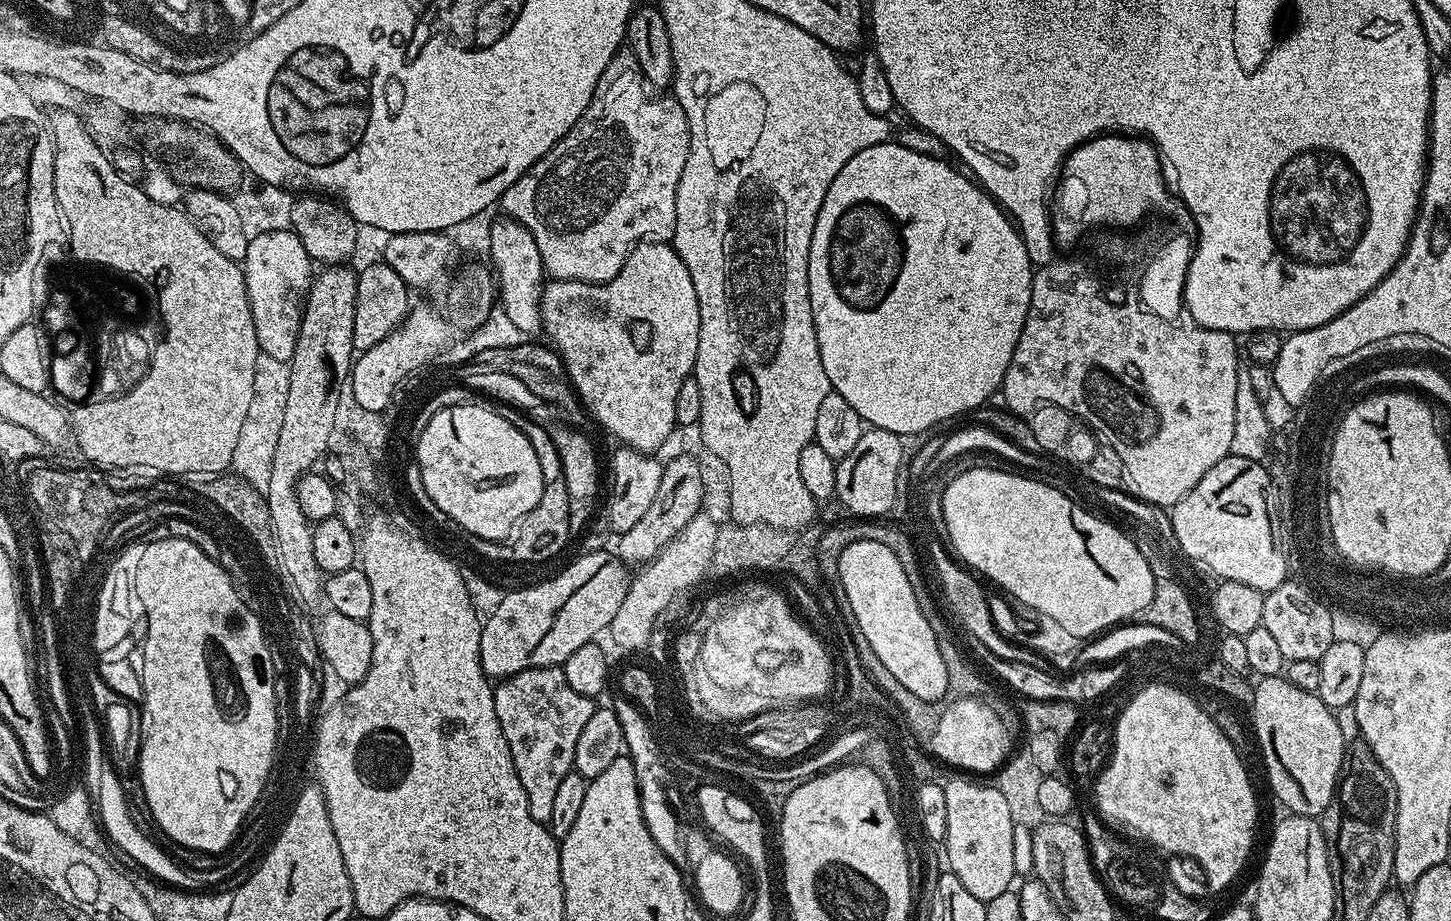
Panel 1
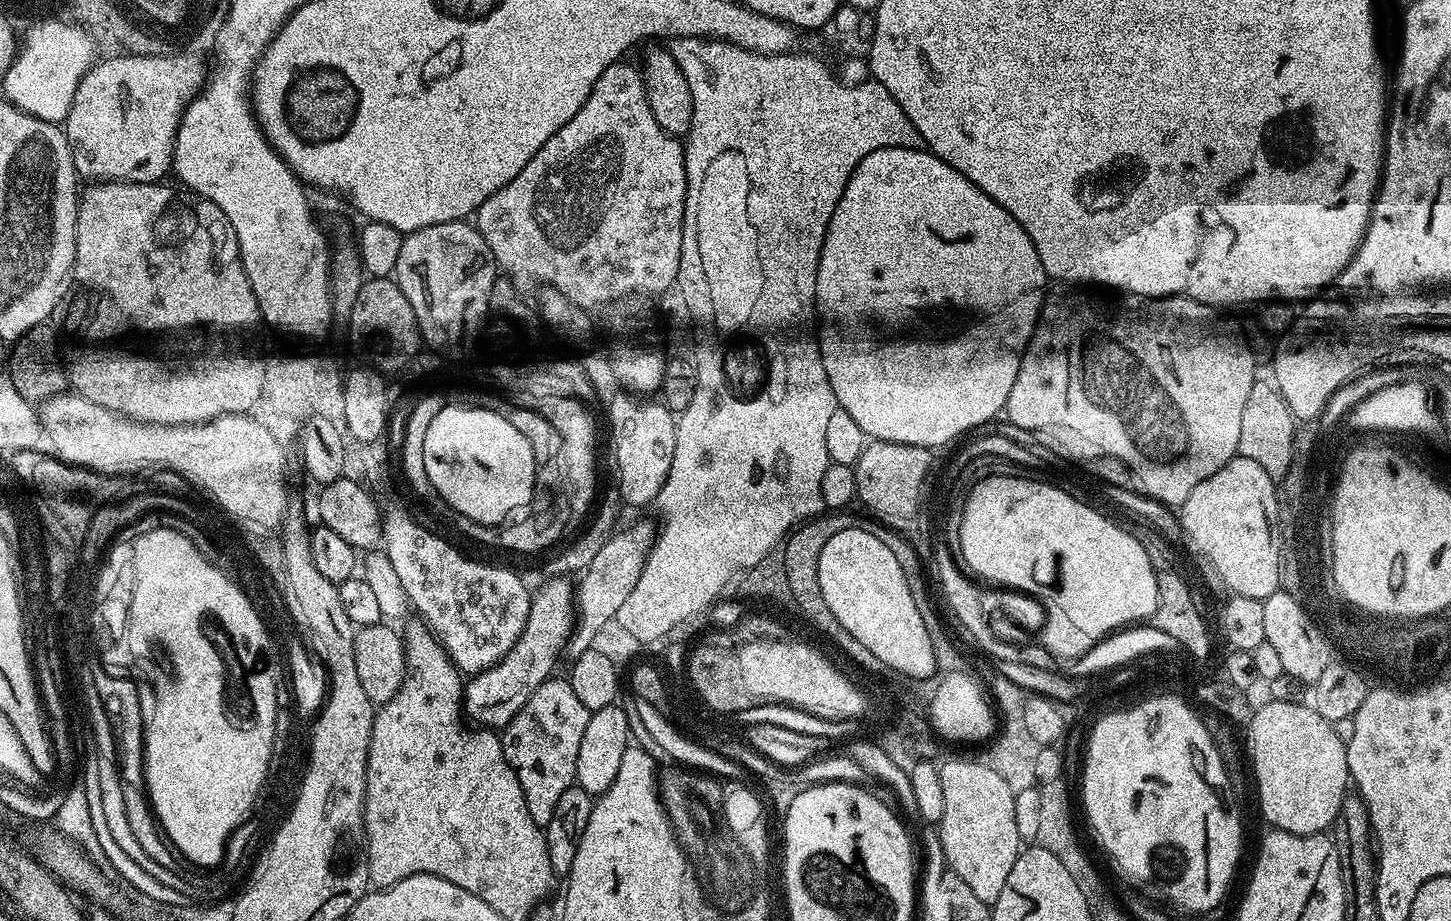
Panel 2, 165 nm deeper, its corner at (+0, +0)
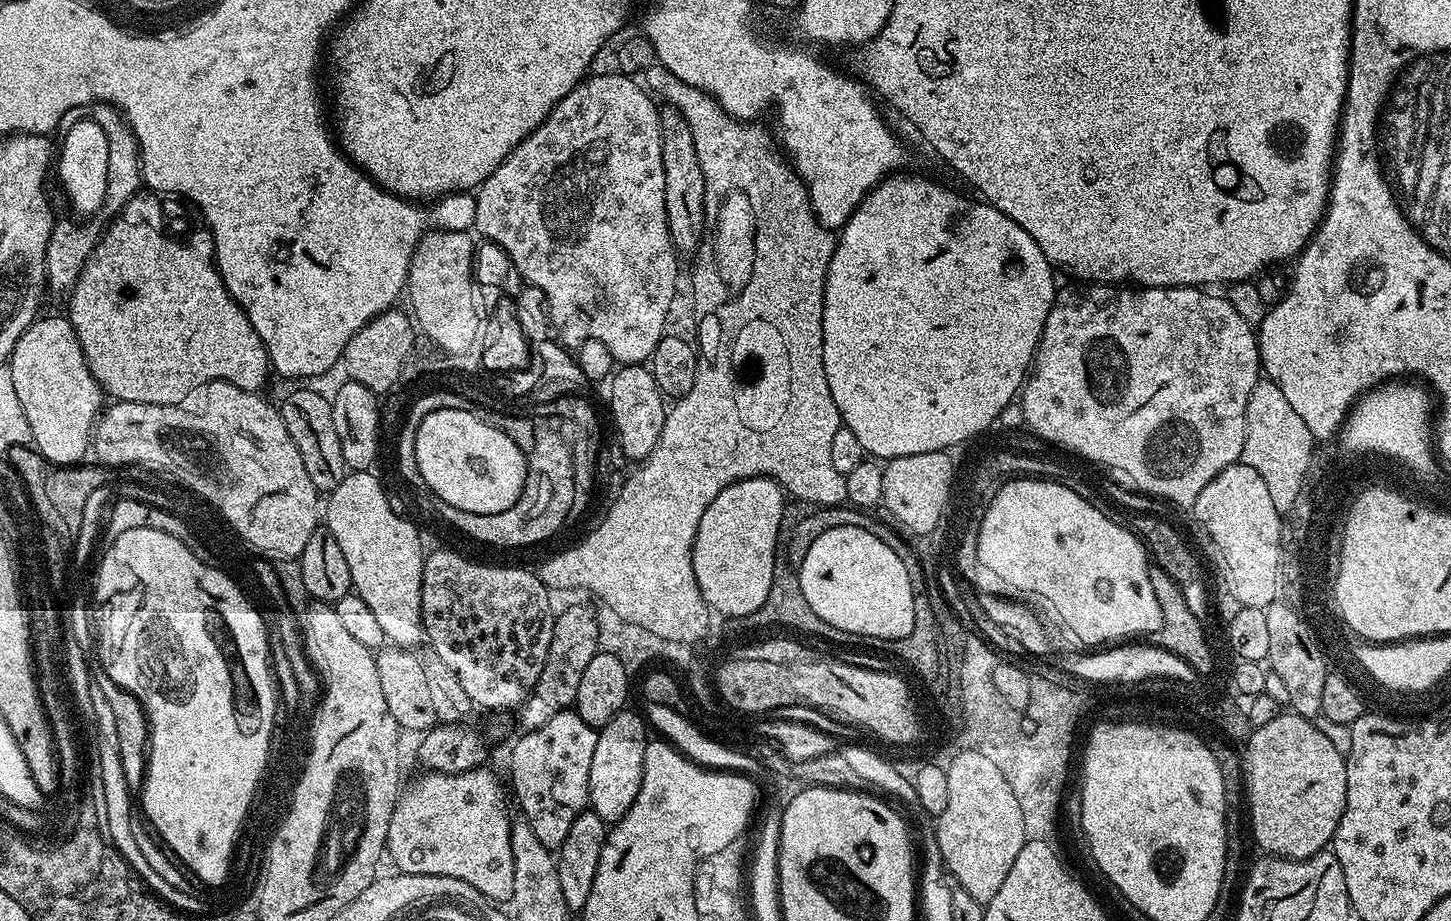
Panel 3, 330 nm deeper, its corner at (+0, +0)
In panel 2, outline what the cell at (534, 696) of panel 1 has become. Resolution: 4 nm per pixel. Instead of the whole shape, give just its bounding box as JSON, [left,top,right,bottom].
[500,679,592,829]

